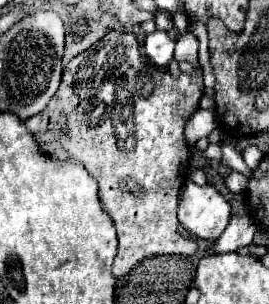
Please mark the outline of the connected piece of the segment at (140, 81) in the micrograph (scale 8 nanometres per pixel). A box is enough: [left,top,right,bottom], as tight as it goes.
[26,30,204,278]

